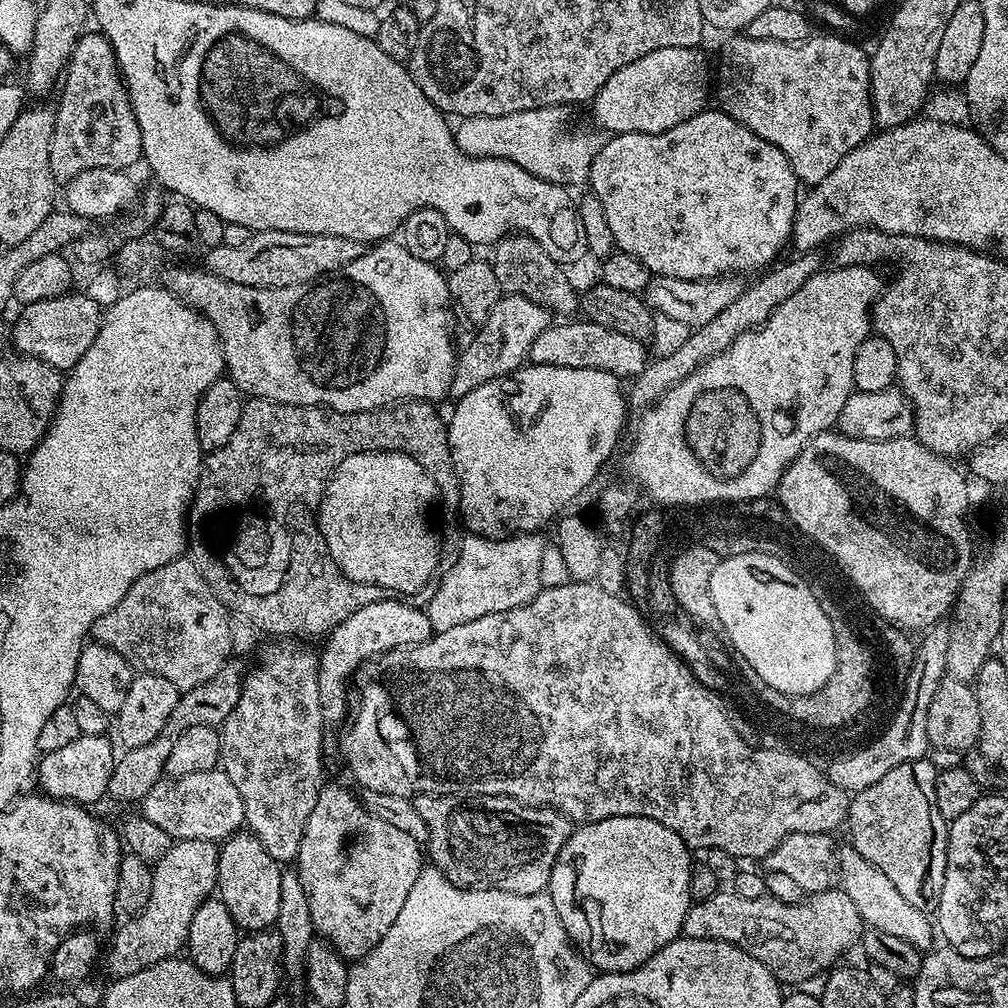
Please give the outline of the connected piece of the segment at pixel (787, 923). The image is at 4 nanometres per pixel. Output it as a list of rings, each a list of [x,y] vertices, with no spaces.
[[[839,887],[813,892],[799,904],[778,902],[767,894],[751,900],[738,898],[738,894],[731,890],[717,890],[710,898],[693,902],[690,910],[686,910],[683,935],[690,940],[721,940],[738,946],[746,954],[758,958],[758,962],[762,962],[762,966],[766,966],[766,970],[770,970],[770,974],[774,974],[781,985],[804,986],[807,980],[814,979],[816,975],[819,977],[825,970],[831,969],[839,961],[836,959],[855,940],[857,943],[861,939],[862,921],[854,902],[850,902],[850,894]]]

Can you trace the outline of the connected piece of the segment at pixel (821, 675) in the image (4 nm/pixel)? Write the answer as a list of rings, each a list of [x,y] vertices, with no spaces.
[[[744,553],[736,556],[736,561],[732,564],[723,564],[716,572],[716,580],[710,582],[710,598],[714,598],[714,610],[720,615],[720,625],[728,631],[728,637],[733,646],[738,650],[738,654],[742,654],[746,658],[746,662],[750,662],[754,666],[754,670],[760,672],[763,680],[768,680],[770,686],[774,686],[778,690],[782,690],[786,694],[794,694],[795,696],[810,695],[816,689],[822,687],[825,681],[832,676],[833,671],[833,641],[831,622],[829,618],[824,616],[824,612],[817,607],[815,596],[809,591],[808,586],[801,581],[799,576],[793,573],[790,567],[780,560],[769,558],[762,553]]]

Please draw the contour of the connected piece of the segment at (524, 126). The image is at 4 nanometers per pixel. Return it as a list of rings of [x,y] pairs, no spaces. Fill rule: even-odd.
[[[555,104],[501,116],[465,116],[454,128],[456,144],[468,156],[509,160],[546,182],[584,186],[588,184],[592,163],[605,137],[596,130],[583,132],[580,128],[574,128],[569,131],[568,112],[567,107]]]

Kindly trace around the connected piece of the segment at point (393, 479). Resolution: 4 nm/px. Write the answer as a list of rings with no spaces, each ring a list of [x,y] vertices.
[[[359,452],[348,455],[332,472],[317,513],[317,524],[328,552],[347,577],[407,596],[420,591],[438,566],[440,550],[430,524],[430,510],[437,498],[436,483],[416,459],[401,452]]]

